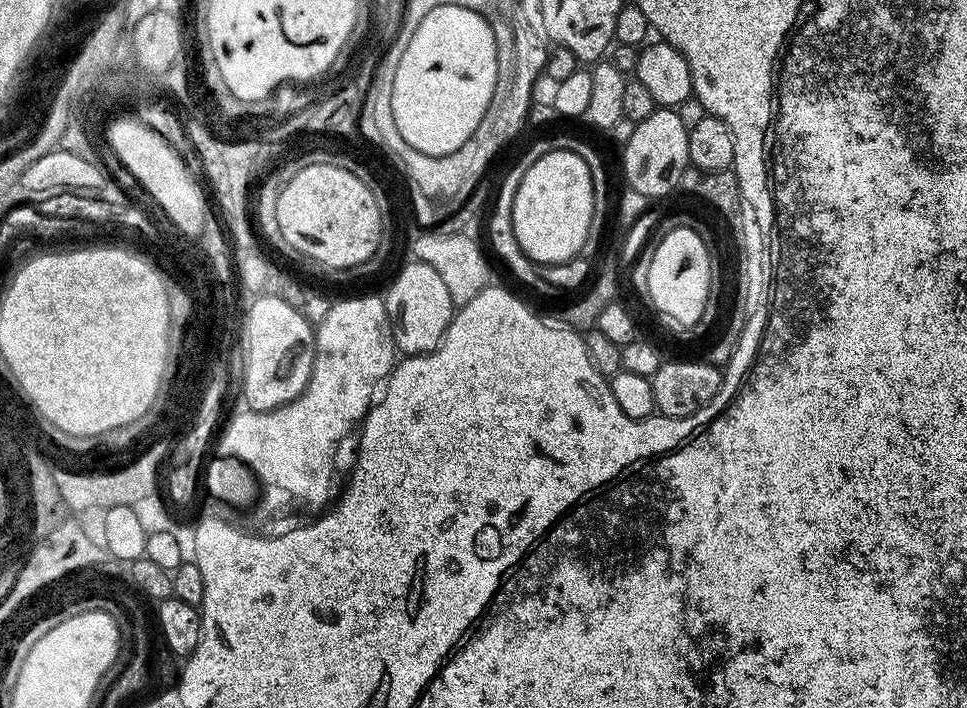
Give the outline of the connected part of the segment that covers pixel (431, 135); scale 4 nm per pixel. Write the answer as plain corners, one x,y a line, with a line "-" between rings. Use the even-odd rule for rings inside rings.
442,5
432,9
411,34
413,36
407,37
406,54
402,54
402,66
398,66
398,74
390,80
398,130
411,148
427,156
459,153
460,143
473,139
494,103
495,84
502,72
494,30
488,25
486,17
472,9

